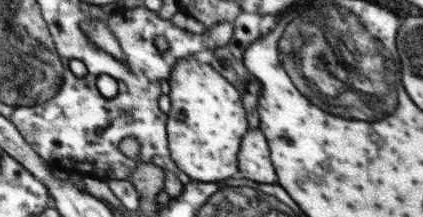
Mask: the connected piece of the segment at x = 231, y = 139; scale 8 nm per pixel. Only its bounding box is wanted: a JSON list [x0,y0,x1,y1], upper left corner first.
[168,57,248,182]

